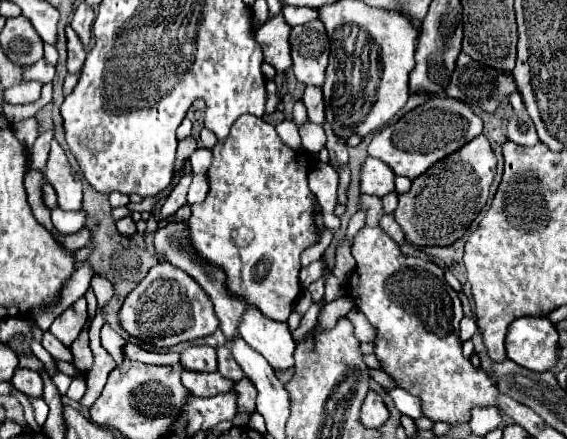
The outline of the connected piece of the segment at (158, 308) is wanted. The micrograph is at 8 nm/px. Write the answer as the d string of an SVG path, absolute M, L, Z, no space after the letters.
M170 263L154 265L138 287L126 297L120 309L120 325L134 337L156 347L170 347L182 341L194 341L218 329L212 299L206 291L182 269Z

